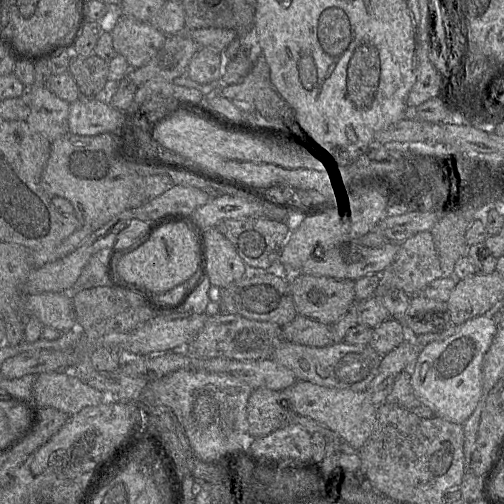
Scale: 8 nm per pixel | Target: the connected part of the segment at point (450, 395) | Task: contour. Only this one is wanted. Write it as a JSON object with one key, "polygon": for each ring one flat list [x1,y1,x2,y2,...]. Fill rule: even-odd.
{"polygon":[[483,315,476,316,458,327,458,331,454,335,430,342,421,350,415,365,410,368,411,386,416,398,433,411,434,417,463,425,474,412,482,396,483,357,489,350,497,329,492,318]]}

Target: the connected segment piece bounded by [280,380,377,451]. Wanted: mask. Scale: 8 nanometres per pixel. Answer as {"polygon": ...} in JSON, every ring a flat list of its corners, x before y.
{"polygon":[[297,380,293,385,283,389,280,394,281,400,286,399,295,414,309,417,326,426,356,451,363,446,374,427,377,406,371,402,366,391,356,392]]}

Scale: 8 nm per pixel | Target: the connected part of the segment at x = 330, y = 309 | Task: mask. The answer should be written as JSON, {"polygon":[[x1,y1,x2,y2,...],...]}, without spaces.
{"polygon":[[301,272,292,273,289,280,297,314,325,325,337,322,356,302,353,280]]}

